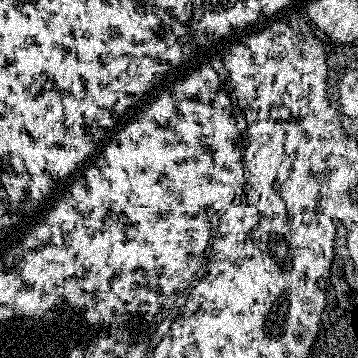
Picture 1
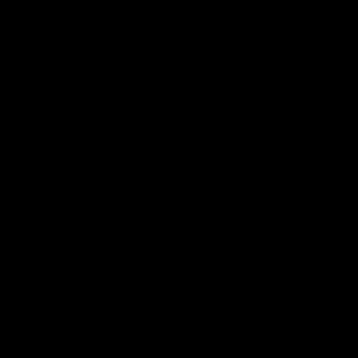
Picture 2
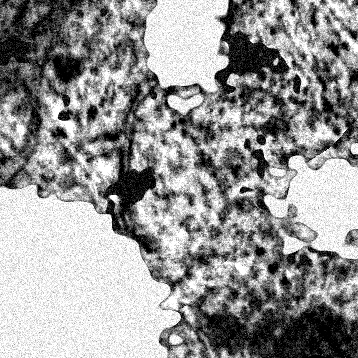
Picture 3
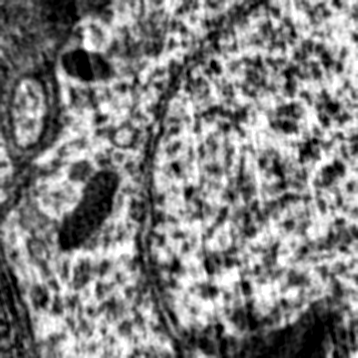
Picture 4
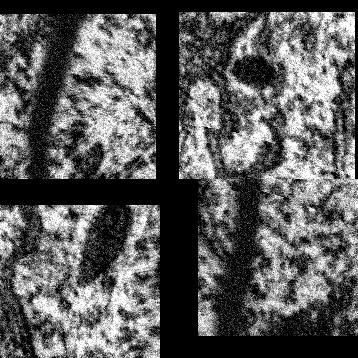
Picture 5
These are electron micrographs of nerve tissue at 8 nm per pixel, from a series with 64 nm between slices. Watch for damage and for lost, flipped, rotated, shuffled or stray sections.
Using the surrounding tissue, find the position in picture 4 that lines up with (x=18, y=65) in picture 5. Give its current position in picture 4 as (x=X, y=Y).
(x=214, y=62)

